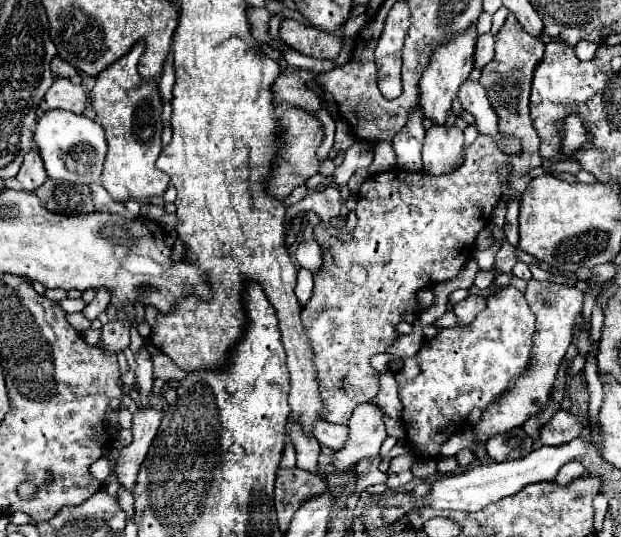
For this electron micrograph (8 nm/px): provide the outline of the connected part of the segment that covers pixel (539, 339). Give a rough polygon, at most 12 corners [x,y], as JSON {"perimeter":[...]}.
{"perimeter":[[530,279],[530,367],[482,413],[478,441],[546,407],[584,295]]}

